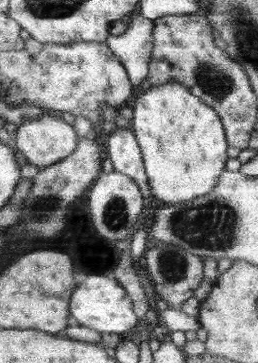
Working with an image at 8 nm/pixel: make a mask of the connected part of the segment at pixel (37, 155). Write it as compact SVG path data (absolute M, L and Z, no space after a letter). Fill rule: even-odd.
M45 111L38 118L25 119L16 129L16 147L29 165L46 168L71 155L78 144L73 126L58 114Z

